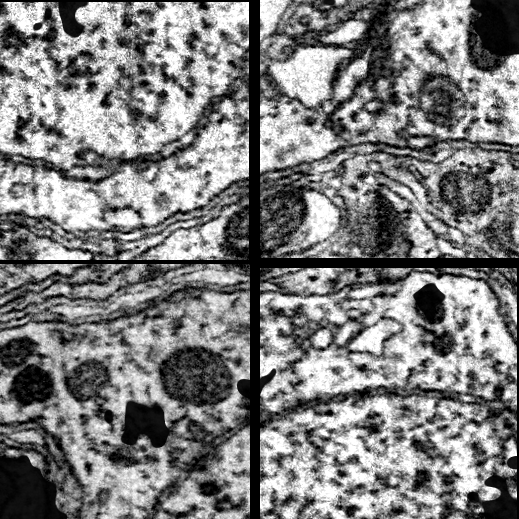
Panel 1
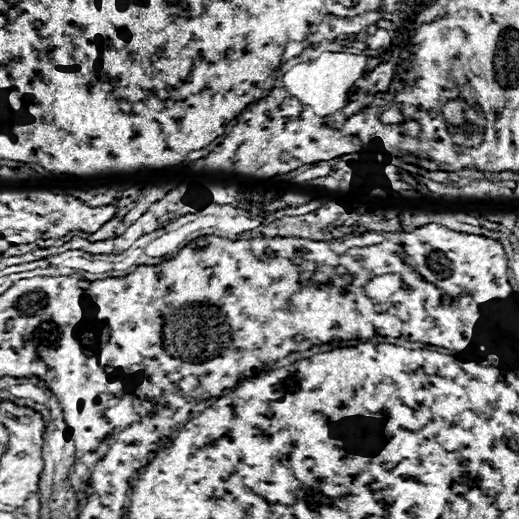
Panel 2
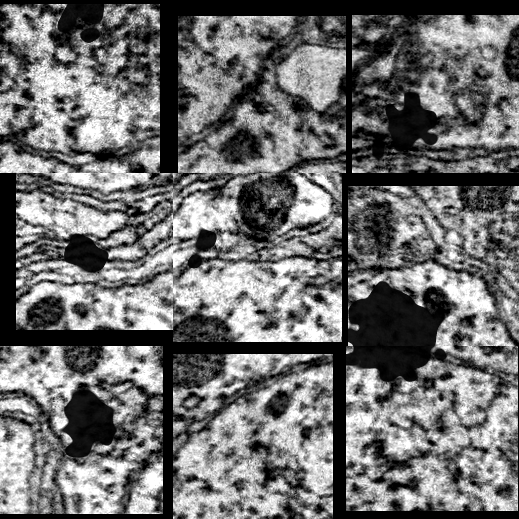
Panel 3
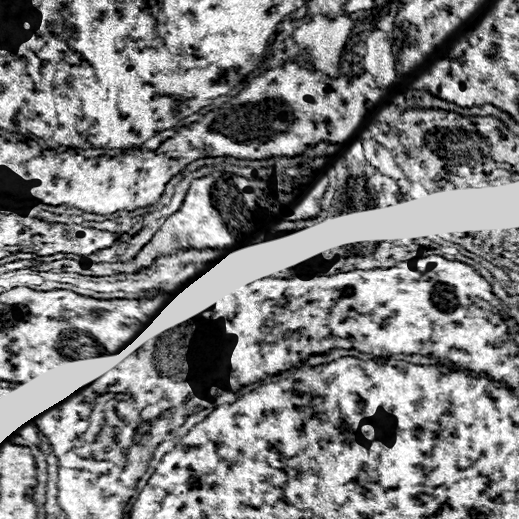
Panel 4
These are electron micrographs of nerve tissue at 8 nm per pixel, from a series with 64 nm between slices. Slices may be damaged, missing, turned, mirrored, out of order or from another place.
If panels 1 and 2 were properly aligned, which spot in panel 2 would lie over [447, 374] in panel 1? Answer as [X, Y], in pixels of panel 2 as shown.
[450, 333]

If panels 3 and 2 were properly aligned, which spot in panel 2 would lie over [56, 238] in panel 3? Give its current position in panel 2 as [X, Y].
[48, 238]

